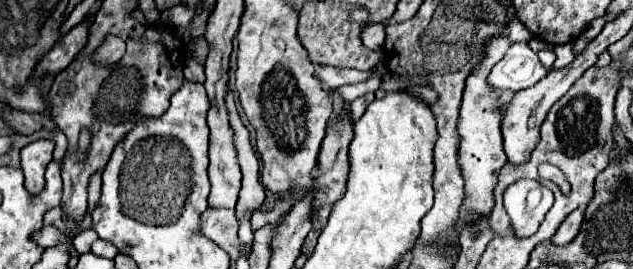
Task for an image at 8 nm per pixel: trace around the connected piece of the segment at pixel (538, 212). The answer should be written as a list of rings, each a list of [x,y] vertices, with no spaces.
[[[520,180],[504,192],[506,212],[518,237],[534,234],[550,210],[554,196],[538,180]]]

